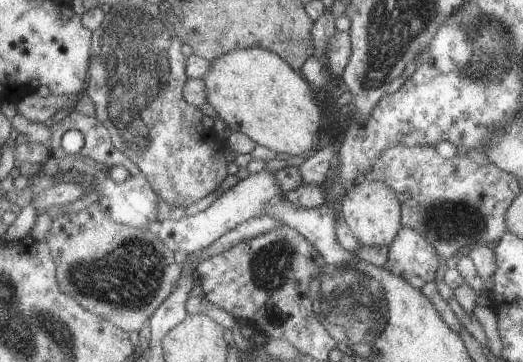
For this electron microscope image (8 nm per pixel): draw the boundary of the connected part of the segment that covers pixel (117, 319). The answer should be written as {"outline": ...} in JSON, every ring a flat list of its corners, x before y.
{"outline":[[100,201,92,203,90,206,87,206,77,212,74,211,65,211,59,213,54,220,50,223,50,230,46,237,46,243,51,245,52,255,55,259,57,269,58,269,58,279,59,284,61,285,62,291,64,293,76,298,83,306,85,310,91,311,96,315,99,315,101,318,107,319,121,327,127,332,140,331,147,327,150,322,153,313,156,313,156,310,175,292,177,285,179,284,179,279,183,275,183,267,181,264,174,259,174,252,172,251,165,243,162,241,162,238,159,234,154,234,148,228,135,228,129,226,128,224,124,225,116,220,113,220,102,207]]}

